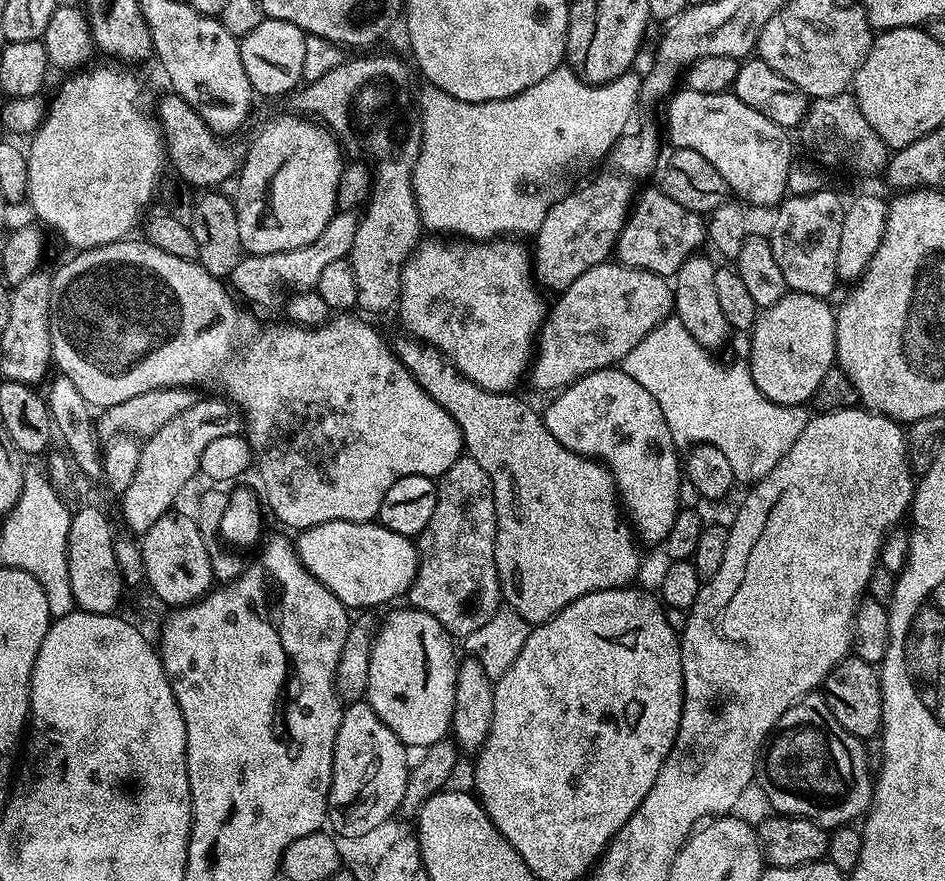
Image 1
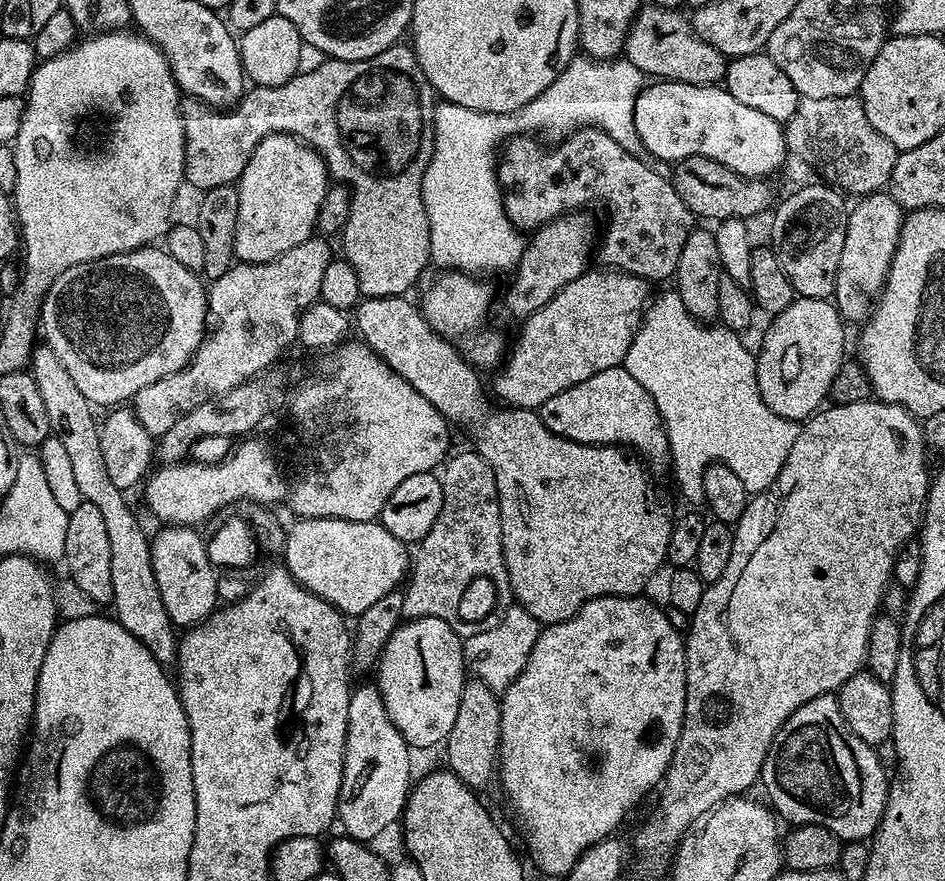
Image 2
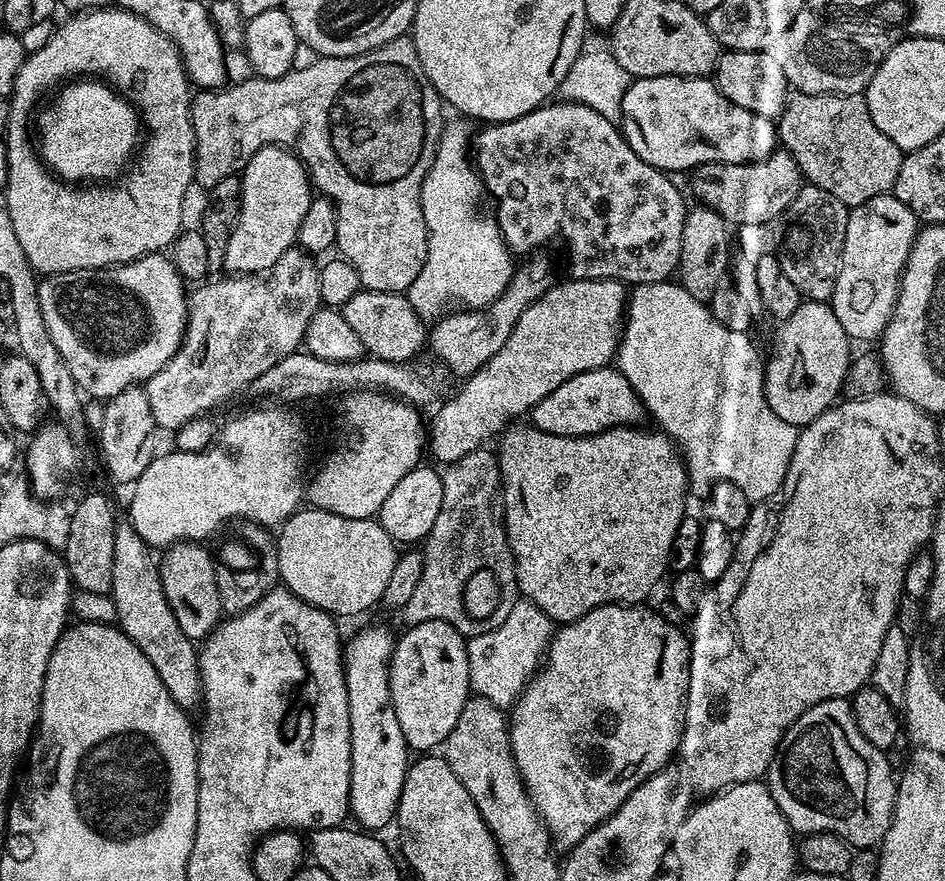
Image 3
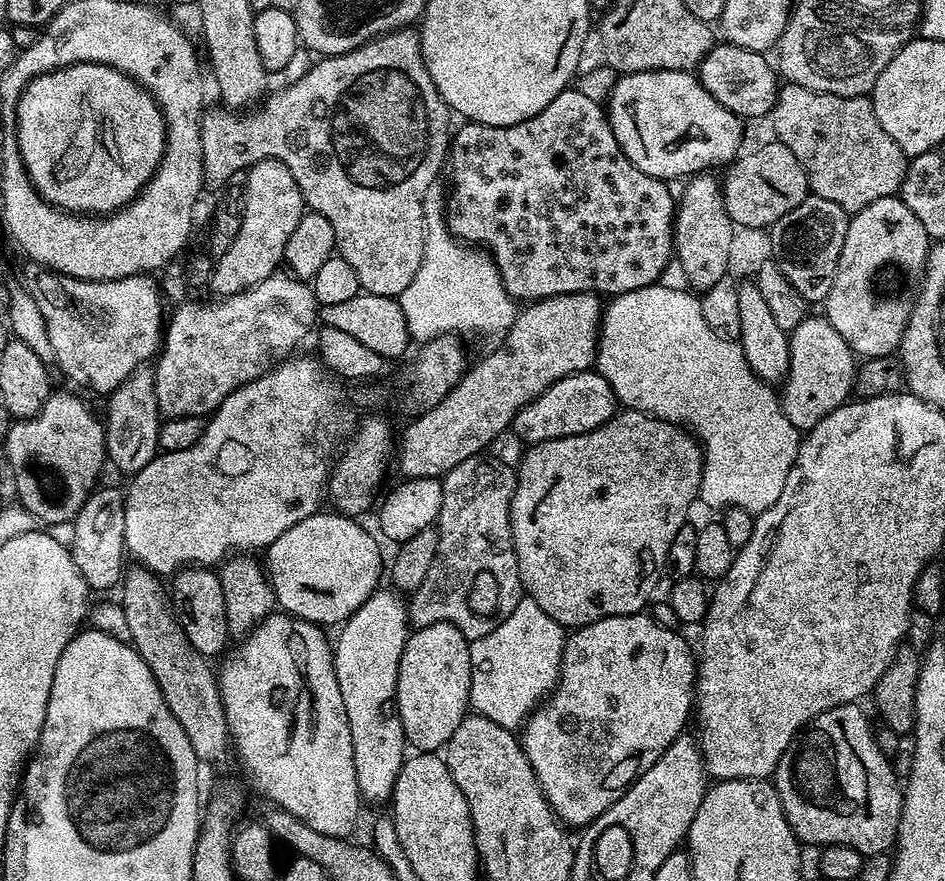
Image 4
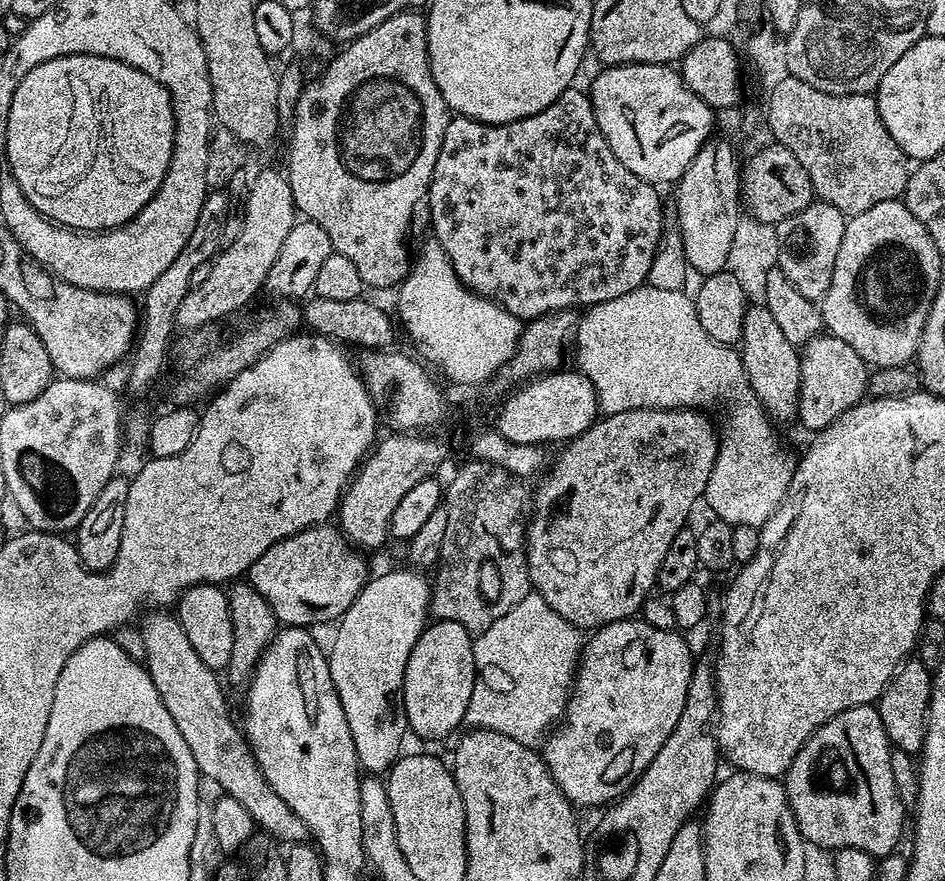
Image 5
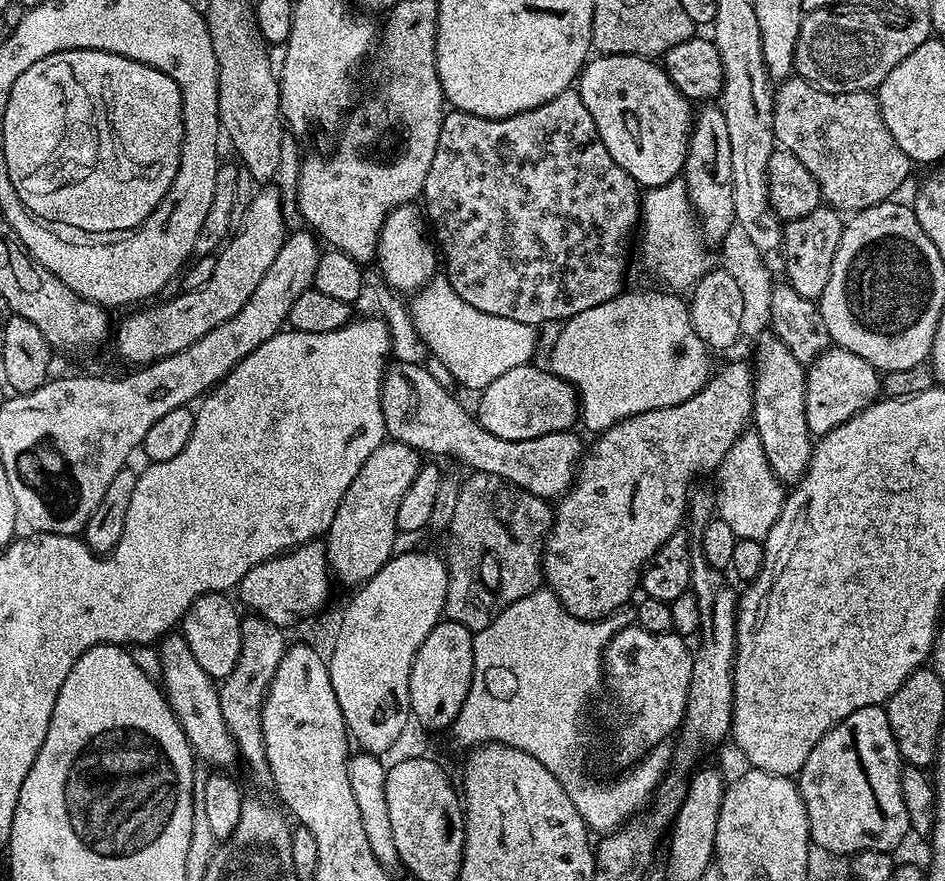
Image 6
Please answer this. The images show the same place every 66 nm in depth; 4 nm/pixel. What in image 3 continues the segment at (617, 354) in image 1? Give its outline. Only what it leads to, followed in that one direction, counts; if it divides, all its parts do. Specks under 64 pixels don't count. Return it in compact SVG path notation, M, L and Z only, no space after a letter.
M565 280L565 284L557 283L546 290L542 298L533 302L522 314L522 318L518 318L518 326L510 330L506 346L502 346L502 350L498 350L498 354L487 360L473 376L467 377L456 396L450 397L448 401L445 399L435 409L436 417L432 424L430 420L426 448L430 456L432 452L437 465L453 464L466 454L485 447L489 443L487 440L495 441L509 425L519 421L516 420L519 416L527 417L532 408L538 406L546 394L554 394L562 382L595 368L609 367L615 361L616 349L620 347L626 323L629 289L618 280Z

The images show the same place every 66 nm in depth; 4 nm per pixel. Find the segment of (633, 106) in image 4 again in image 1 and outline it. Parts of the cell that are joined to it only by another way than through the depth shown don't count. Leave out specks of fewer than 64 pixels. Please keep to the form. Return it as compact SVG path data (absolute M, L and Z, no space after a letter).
M685 87L683 90L673 91L666 101L666 107L668 107L666 140L667 143L668 140L672 143L673 149L698 150L698 154L702 154L702 158L706 158L706 162L710 162L710 166L714 166L714 170L722 174L729 189L735 195L737 192L741 196L737 197L749 205L752 203L776 206L785 199L788 192L788 175L794 167L794 160L792 160L792 144L788 141L789 133L782 126L770 122L766 114L758 114L758 110L746 106L746 102L742 102L731 91L702 94L698 90Z

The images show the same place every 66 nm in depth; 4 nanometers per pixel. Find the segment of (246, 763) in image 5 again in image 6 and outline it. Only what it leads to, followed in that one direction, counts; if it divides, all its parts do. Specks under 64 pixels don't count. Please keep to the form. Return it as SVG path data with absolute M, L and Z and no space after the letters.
M169 634L165 636L163 640L159 641L158 651L160 654L159 679L162 681L162 691L168 697L168 705L172 708L172 713L176 715L186 734L188 745L199 759L201 756L206 763L212 764L208 766L228 770L232 763L237 763L238 753L234 738L226 726L226 718L222 718L222 702L217 681L212 680L210 674L206 674L206 670L202 670L202 666L198 666L198 662L194 662L194 654L190 654L190 646L184 641L183 635Z

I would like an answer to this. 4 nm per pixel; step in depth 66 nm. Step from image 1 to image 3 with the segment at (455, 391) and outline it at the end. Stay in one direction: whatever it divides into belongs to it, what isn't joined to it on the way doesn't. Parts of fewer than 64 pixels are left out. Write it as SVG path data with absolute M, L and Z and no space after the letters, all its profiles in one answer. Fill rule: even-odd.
M362 290L350 298L342 309L347 324L354 329L354 334L362 342L369 357L407 364L421 355L420 347L426 344L426 324L420 315L410 306L407 295L399 292L379 292ZM420 352L420 353L419 353ZM512 426L503 433L499 441L500 482L504 498L504 529L508 535L508 545L512 551L512 561L516 563L516 587L523 599L541 608L557 625L573 624L578 618L590 614L603 604L639 604L656 588L656 583L669 571L668 559L674 534L683 522L686 509L684 503L690 500L688 469L671 436L663 431L647 432L644 426L608 428L593 436L559 436L543 432L531 426Z

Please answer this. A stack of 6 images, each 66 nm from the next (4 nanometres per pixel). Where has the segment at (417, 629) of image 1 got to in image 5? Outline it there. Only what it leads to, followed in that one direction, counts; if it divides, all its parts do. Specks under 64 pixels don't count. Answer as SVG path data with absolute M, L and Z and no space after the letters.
M436 620L425 627L418 642L414 642L414 650L410 650L410 662L406 662L404 675L404 713L409 729L413 733L416 731L424 740L440 740L464 724L464 715L470 706L470 694L474 694L476 681L473 639L473 633L468 632L466 626L458 626L458 622L449 620Z

